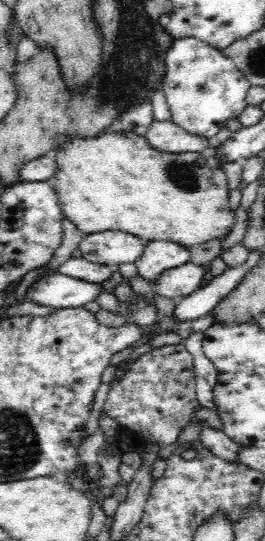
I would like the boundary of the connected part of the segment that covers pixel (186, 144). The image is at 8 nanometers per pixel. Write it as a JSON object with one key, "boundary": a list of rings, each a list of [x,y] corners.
{"boundary":[[[154,120],[144,136],[152,148],[166,153],[206,152],[210,145],[208,138],[190,134],[172,120]]]}

